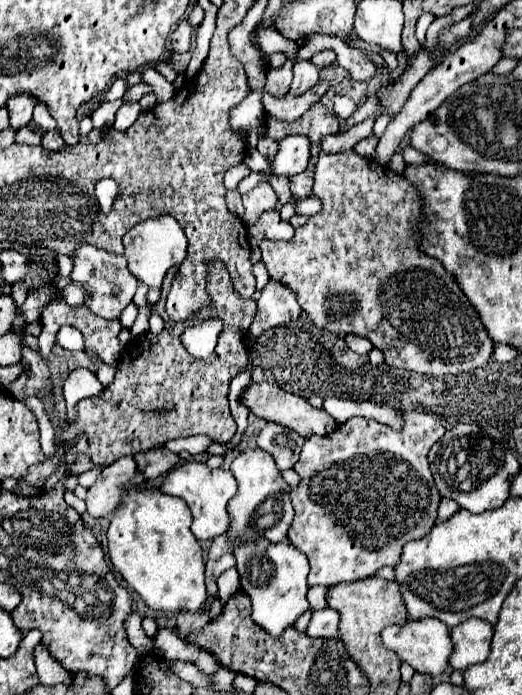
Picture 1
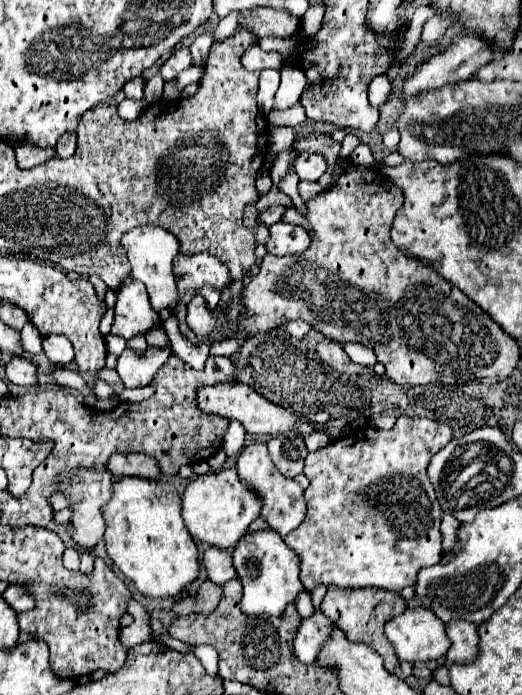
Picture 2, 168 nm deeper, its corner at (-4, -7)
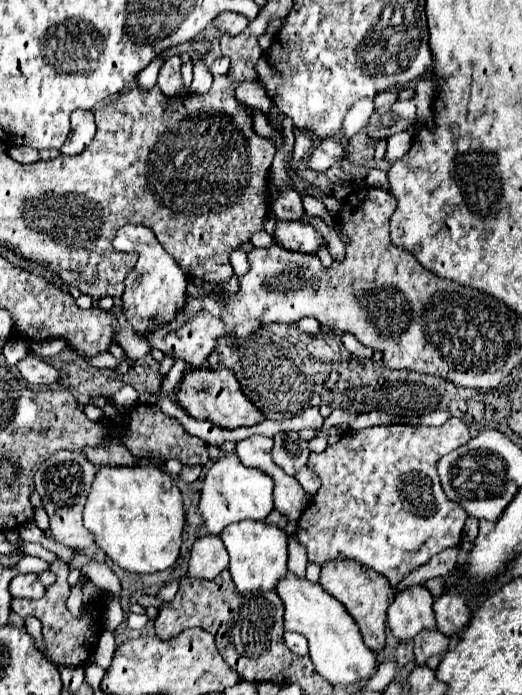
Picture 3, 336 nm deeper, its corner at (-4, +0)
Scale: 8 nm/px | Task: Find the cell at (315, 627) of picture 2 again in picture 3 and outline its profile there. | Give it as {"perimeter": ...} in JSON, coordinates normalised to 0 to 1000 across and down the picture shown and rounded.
{"perimeter":[[[548,909],[548,912],[544,912],[544,924],[548,924],[548,929],[552,929],[563,941],[571,941],[571,944],[590,944],[590,924],[582,921],[582,915],[575,915],[575,912],[567,912],[567,909]]]}

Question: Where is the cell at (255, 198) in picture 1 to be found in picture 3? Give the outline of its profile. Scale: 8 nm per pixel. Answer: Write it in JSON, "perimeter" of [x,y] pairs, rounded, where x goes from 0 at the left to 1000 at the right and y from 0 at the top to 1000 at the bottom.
{"perimeter":[[[548,271],[536,276],[521,296],[533,317],[571,317],[582,308],[575,279],[563,271]]]}

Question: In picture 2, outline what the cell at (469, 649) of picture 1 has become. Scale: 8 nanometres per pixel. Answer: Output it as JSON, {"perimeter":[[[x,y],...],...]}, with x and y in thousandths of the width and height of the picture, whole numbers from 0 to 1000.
{"perimeter":[[[866,891],[854,899],[854,914],[866,931],[854,940],[858,954],[897,954],[912,945],[916,937],[916,914],[912,899],[893,891]]]}

